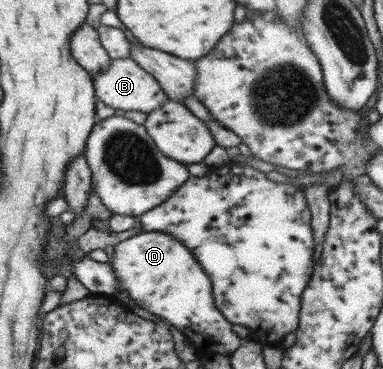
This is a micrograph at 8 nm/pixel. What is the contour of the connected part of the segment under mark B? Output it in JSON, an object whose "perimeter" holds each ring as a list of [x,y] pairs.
{"perimeter":[[[131,57],[111,59],[111,66],[107,72],[91,77],[94,81],[96,99],[115,110],[143,111],[148,114],[170,100],[165,91],[161,90],[160,84]]]}

